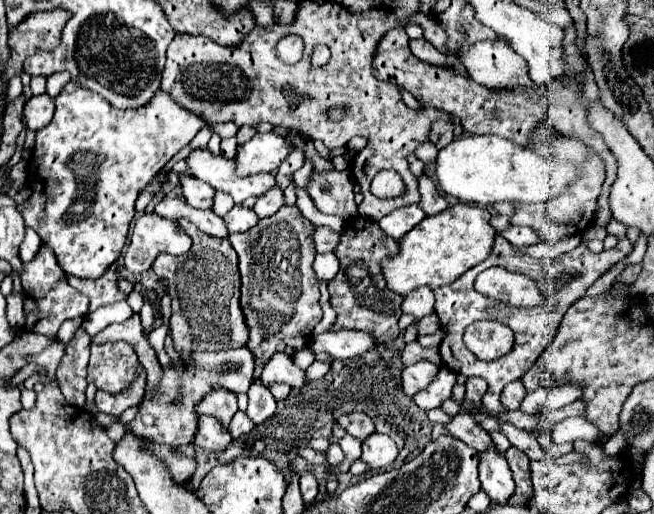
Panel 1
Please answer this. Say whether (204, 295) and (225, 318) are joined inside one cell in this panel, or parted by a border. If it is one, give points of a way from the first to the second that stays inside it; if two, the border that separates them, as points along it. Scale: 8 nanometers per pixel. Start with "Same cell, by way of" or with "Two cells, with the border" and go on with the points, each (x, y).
Same cell, by way of (215, 308)

